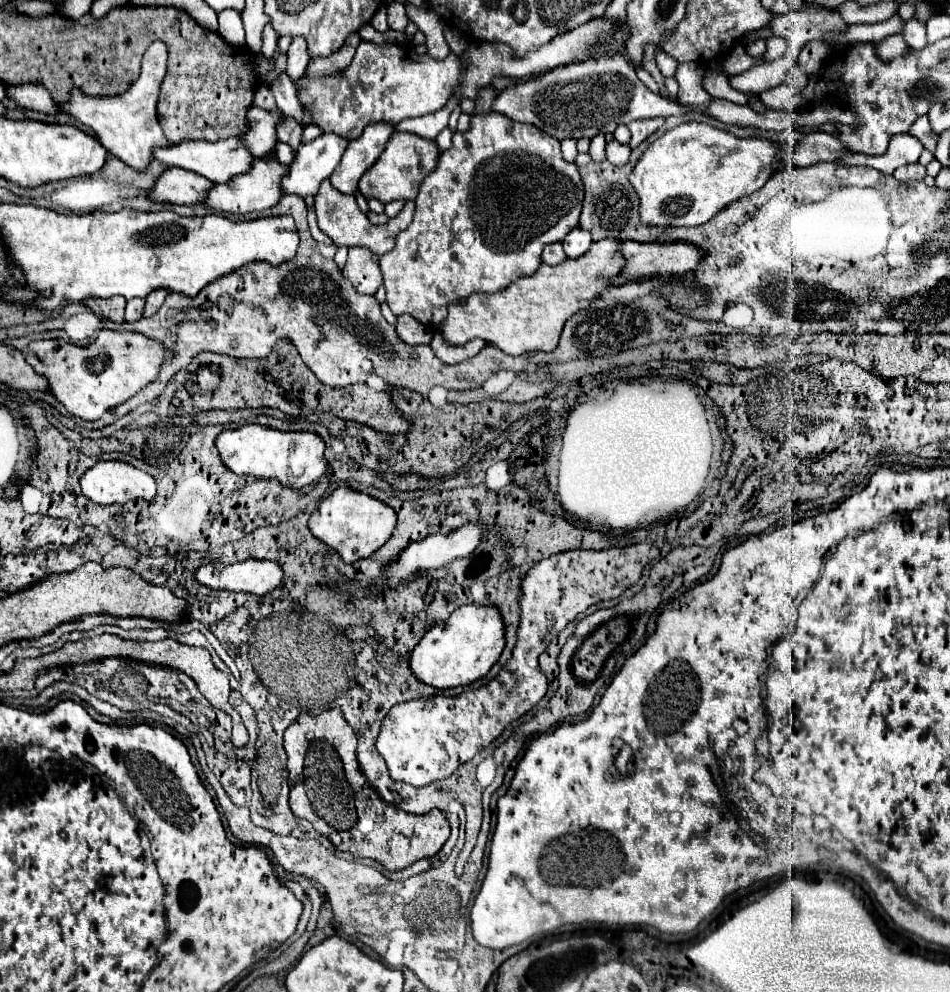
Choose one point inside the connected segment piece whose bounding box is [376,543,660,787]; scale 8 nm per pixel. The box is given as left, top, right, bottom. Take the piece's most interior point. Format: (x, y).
(423, 741)

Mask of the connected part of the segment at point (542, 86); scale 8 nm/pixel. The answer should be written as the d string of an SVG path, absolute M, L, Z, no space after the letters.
M620 53L558 67L536 81L504 89L500 91L498 101L494 101L494 107L514 121L536 125L540 131L552 135L558 141L568 137L592 139L600 133L614 133L620 123L628 125L636 119L670 117L692 109L678 105L674 99L666 101L662 95L648 91L638 79L634 67Z

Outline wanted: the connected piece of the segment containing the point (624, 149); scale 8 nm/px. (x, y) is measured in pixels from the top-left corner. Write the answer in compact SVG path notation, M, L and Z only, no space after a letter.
M616 141L608 143L606 147L606 159L616 165L616 167L622 167L628 163L628 157L630 157L630 147L628 145L620 145Z

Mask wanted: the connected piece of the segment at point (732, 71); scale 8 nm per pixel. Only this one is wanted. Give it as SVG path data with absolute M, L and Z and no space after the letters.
M736 45L736 47L728 53L728 61L724 63L724 71L726 71L728 75L740 75L740 73L744 73L746 69L750 69L750 67L754 67L754 65L756 65L756 59L750 57L742 45Z

